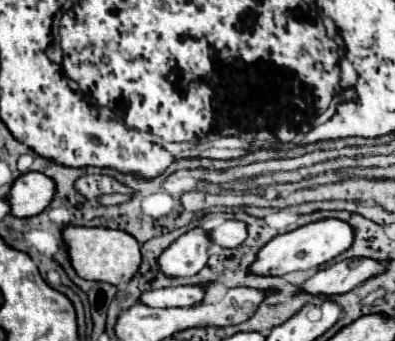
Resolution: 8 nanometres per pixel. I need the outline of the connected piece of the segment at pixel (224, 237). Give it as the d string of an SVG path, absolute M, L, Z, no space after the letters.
M226 220L222 226L214 228L208 238L222 248L236 248L246 240L246 226L238 220Z

